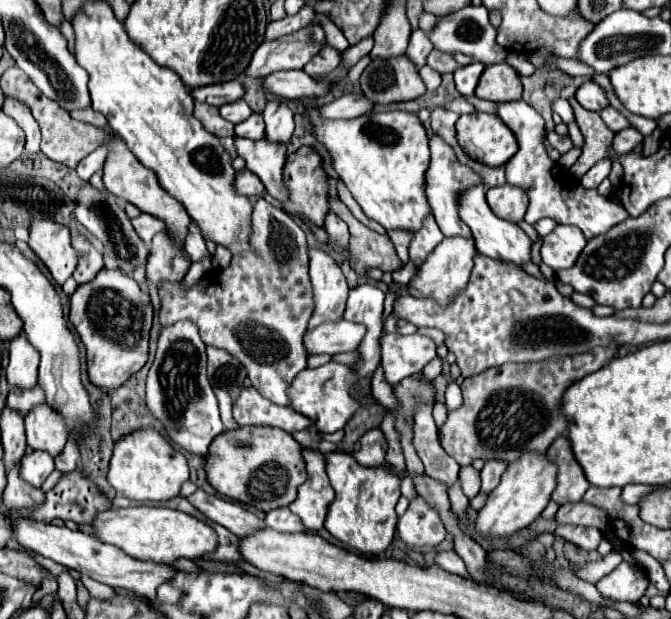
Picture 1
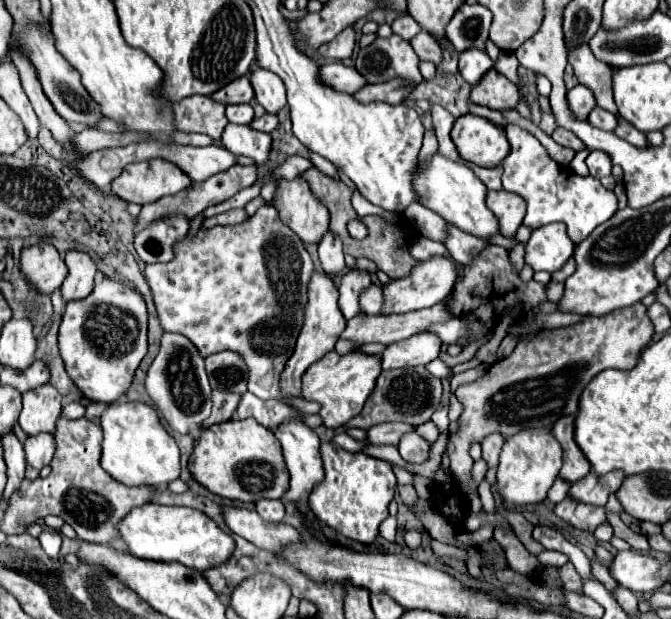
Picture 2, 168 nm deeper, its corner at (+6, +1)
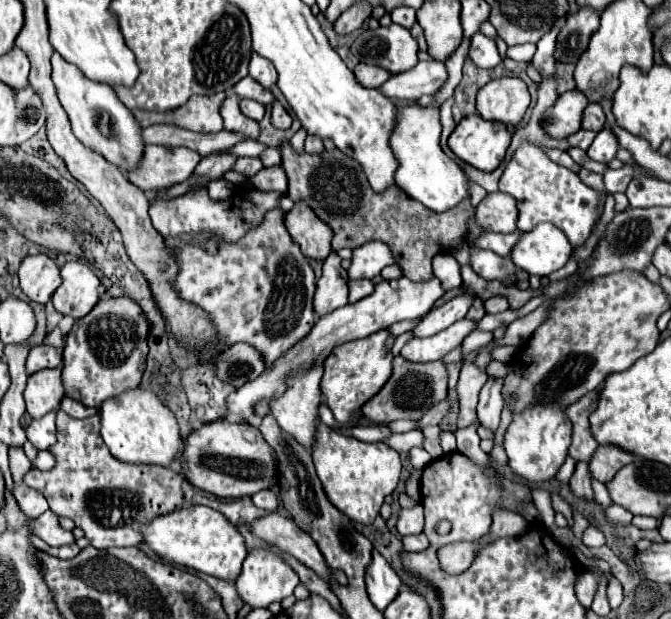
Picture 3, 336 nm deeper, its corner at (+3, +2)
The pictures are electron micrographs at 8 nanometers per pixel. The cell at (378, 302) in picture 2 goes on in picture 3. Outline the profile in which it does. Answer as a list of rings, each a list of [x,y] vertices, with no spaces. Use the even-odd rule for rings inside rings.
[[[367,279],[349,281],[349,303],[355,303],[355,301],[367,297],[371,293],[371,287],[373,287],[373,283]]]

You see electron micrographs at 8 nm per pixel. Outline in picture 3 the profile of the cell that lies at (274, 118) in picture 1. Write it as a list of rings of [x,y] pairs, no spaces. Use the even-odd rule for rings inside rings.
[[[253,51],[253,55],[251,55],[249,75],[251,75],[255,81],[259,81],[263,87],[267,87],[267,89],[271,89],[271,85],[277,83],[277,71],[275,71],[275,67],[271,65],[271,61],[263,59],[263,57],[257,55],[255,51]]]

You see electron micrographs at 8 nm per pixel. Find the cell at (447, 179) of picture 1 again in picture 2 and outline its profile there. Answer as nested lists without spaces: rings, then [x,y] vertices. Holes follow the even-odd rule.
[[[454,224],[446,226],[444,244],[446,244],[450,256],[460,264],[468,264],[468,260],[472,260],[472,256],[476,256],[476,252],[480,252],[480,248],[486,246],[486,244],[480,244],[480,240],[476,240],[476,236],[462,232]]]

